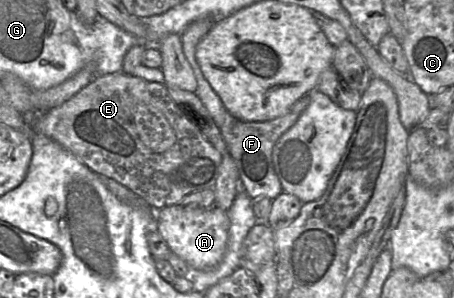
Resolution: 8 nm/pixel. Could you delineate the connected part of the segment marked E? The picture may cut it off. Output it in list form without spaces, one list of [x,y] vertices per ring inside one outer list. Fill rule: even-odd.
[[[132,46],[126,53],[122,65],[122,71],[110,73],[102,76],[97,76],[91,83],[82,88],[70,99],[65,101],[60,106],[54,107],[43,114],[39,114],[39,118],[34,124],[36,132],[40,132],[59,143],[62,147],[70,151],[86,166],[98,175],[107,176],[124,185],[132,192],[141,197],[148,206],[152,209],[160,210],[164,207],[178,204],[185,196],[202,190],[214,189],[217,177],[219,175],[219,167],[222,162],[222,154],[203,136],[199,127],[189,119],[171,99],[166,85],[150,82],[141,77],[132,75],[133,70],[143,65],[143,57],[145,46]]]

